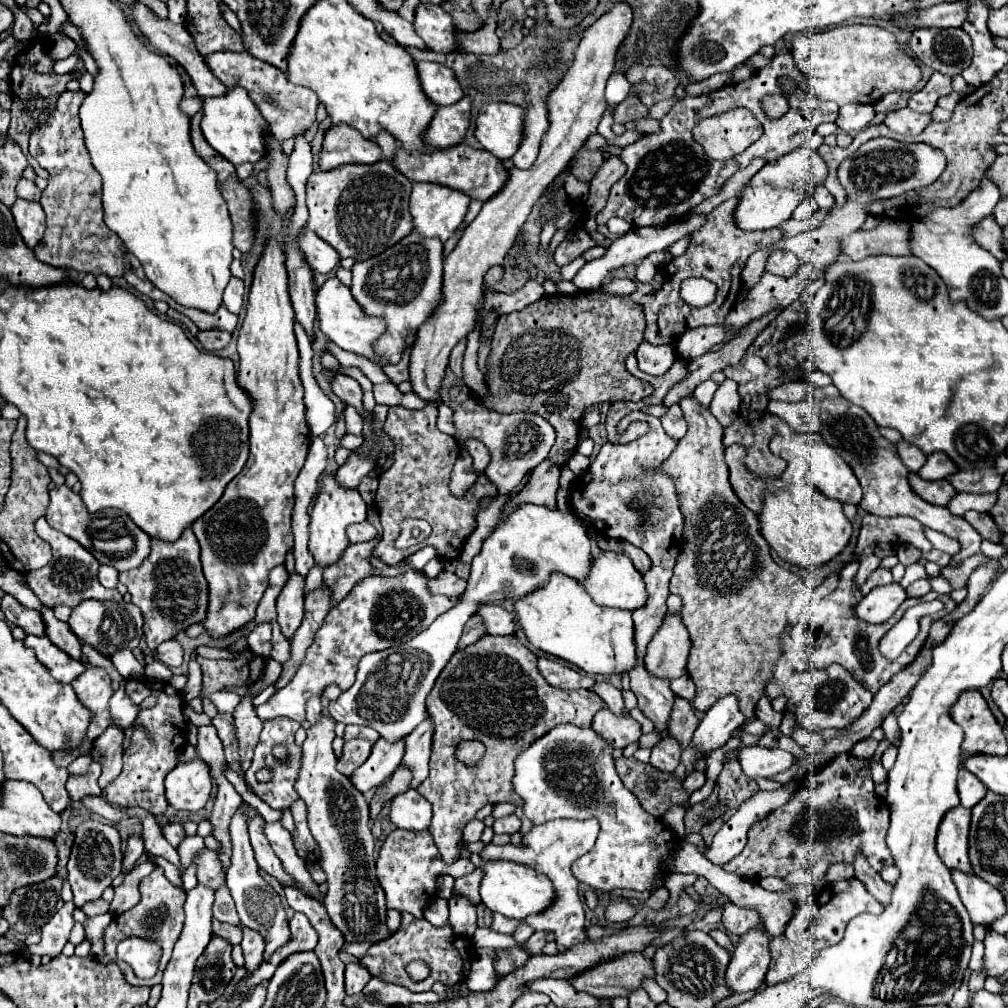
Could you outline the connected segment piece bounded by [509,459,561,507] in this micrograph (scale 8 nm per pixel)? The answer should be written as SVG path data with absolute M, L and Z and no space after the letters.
M545 459L541 465L537 465L527 481L527 485L513 495L509 507L517 503L541 503L555 507L555 495L559 491L559 475L561 465L553 463L551 459Z

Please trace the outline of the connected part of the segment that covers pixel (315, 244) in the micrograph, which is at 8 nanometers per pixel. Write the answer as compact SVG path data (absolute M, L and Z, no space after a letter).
M307 229L301 235L301 247L309 265L319 273L331 273L341 259L339 253L327 241L323 241L319 235L313 235L313 231Z

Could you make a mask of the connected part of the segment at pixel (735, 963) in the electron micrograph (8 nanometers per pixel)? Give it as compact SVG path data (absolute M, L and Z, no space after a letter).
M763 921L759 925L761 927L757 927L757 931L753 929L743 933L731 953L731 963L725 975L731 993L755 991L757 987L761 987L765 979L771 961L769 955L771 935L767 933Z

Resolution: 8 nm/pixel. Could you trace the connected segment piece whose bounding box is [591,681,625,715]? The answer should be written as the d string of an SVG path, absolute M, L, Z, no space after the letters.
M597 681L595 687L591 687L591 691L595 691L603 699L613 715L621 715L623 713L623 707L625 707L623 695L621 695L621 691L615 685L605 683L605 681Z

